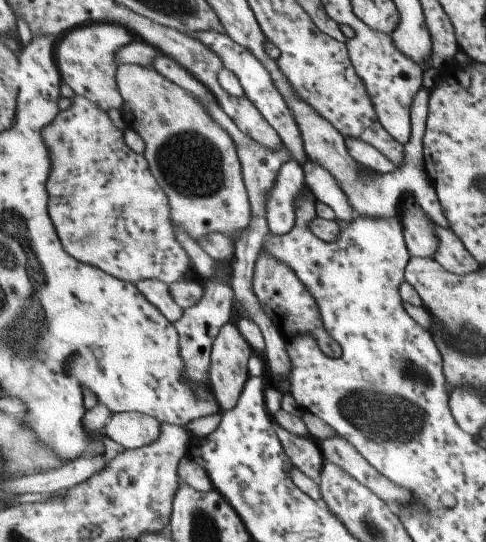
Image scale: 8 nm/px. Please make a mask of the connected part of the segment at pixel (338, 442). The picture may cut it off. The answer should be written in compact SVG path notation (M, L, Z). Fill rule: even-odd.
M339 435L318 441L326 462L338 464L360 483L369 487L380 499L389 502L410 502L414 496L383 476L349 441Z

